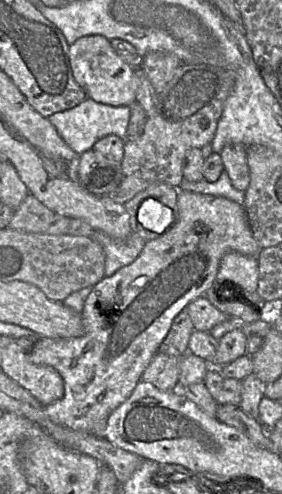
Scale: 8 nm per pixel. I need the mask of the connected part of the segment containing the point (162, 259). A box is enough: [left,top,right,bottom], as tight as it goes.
[27,190,262,432]

